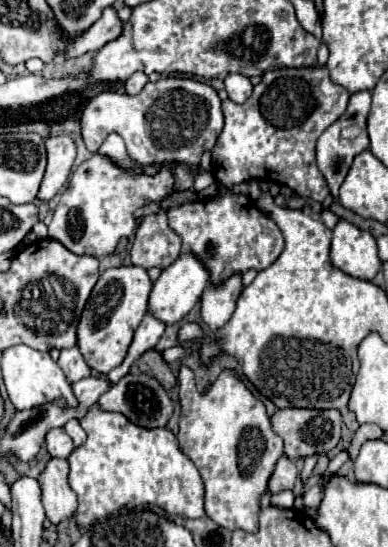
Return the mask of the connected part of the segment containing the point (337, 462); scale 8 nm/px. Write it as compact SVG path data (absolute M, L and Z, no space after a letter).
M341 450L341 452L329 462L329 468L327 468L327 472L325 472L325 478L329 478L329 476L335 474L335 472L339 472L339 468L341 468L347 460L349 460L349 450Z

